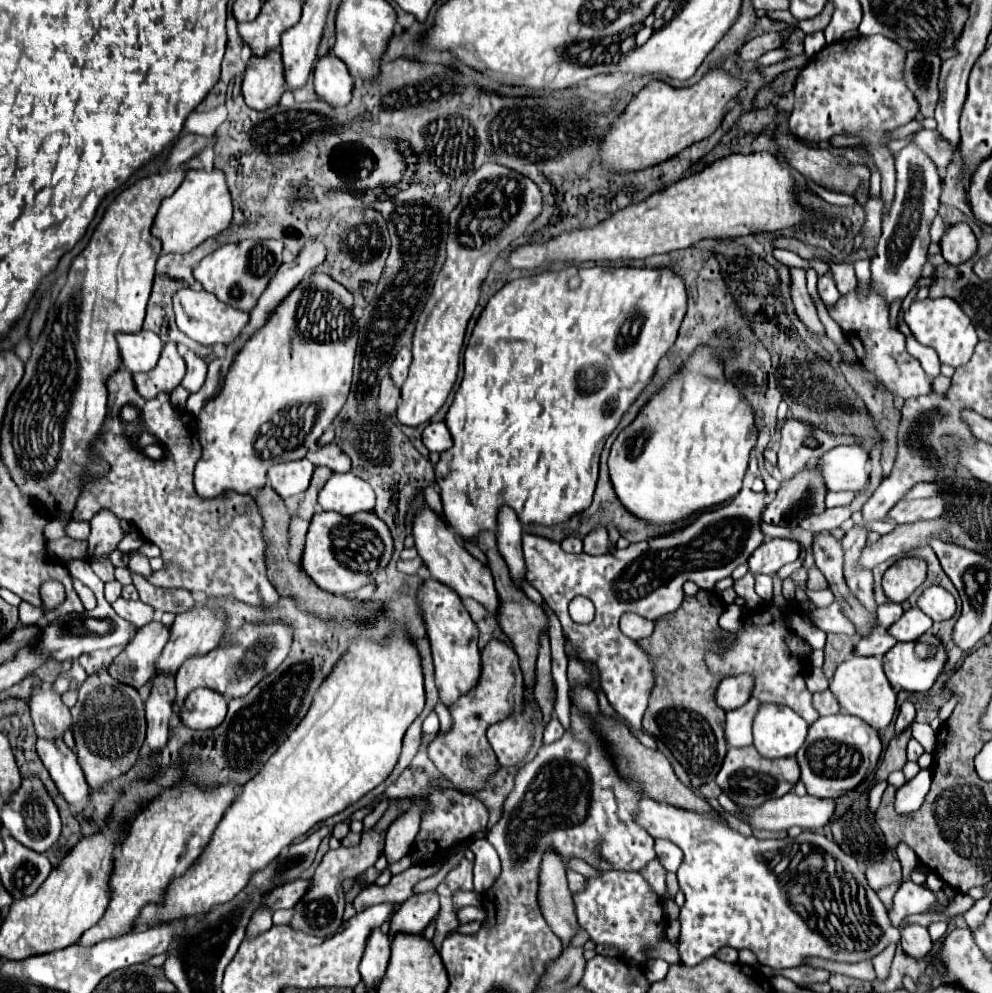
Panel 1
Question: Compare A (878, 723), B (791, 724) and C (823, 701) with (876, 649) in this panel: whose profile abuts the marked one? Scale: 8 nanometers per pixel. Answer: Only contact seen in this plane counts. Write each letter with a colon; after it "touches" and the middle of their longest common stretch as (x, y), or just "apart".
A: touches (867, 656)
B: apart
C: apart

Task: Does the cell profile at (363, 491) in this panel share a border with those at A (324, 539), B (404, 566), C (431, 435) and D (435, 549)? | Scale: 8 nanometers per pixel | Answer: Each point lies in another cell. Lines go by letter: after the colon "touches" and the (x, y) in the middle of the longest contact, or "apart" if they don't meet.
A: touches (343, 513)
B: apart
C: apart
D: apart

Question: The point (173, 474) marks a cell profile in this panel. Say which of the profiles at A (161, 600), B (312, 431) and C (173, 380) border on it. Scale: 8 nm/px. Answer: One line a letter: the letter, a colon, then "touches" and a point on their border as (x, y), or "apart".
A: touches (170, 587)
B: touches (194, 468)
C: touches (141, 395)

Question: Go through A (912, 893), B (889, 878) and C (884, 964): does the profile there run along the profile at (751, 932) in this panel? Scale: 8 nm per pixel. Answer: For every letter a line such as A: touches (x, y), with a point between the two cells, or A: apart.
A: touches (912, 915)
B: touches (867, 880)
C: touches (884, 949)

